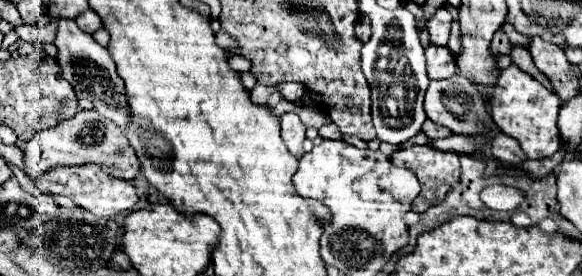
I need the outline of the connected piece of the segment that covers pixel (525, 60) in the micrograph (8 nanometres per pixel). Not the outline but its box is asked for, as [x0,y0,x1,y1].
[510,45,542,79]

